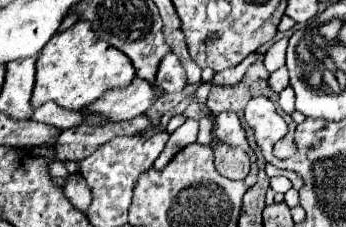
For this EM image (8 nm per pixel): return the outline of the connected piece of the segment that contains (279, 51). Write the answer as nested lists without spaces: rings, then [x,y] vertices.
[[[281,38],[265,52],[263,64],[265,64],[267,72],[275,72],[277,68],[281,68],[285,64],[285,50],[287,50],[287,38]]]

